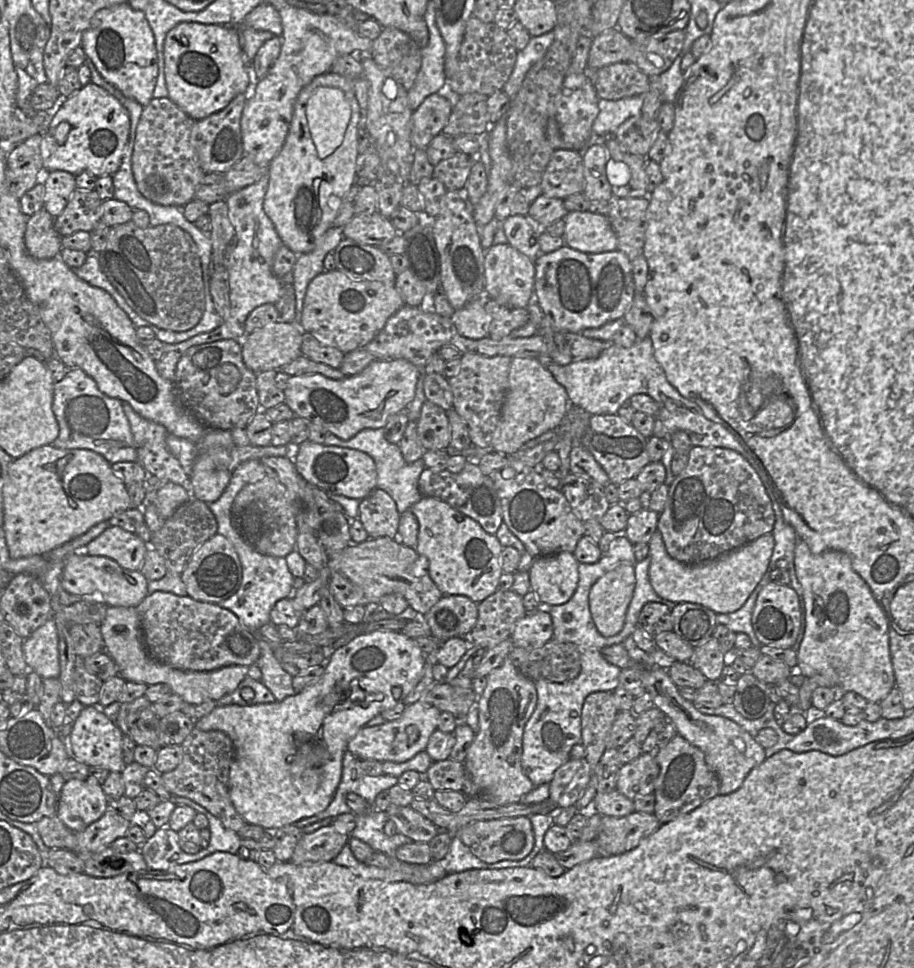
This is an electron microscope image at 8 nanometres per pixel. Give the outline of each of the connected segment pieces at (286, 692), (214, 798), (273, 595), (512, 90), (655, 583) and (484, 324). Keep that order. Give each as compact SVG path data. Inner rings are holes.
M259 640L260 656L256 665L261 670L261 682L266 686L276 701L282 701L288 696L298 693L292 686L293 677L287 673L274 657L273 650L264 640Z
M193 728L181 744L183 757L172 771L161 775L163 784L172 796L186 797L213 814L228 829L240 831L247 823L236 811L229 792L230 768L235 758L235 748L223 731L202 731Z
M247 460L232 473L229 484L222 495L214 502L206 503L217 521L217 533L225 536L233 545L242 565L242 580L236 593L218 605L233 612L241 624L250 632L256 633L260 627L270 623L270 612L281 599L288 598L294 592L294 576L289 571L284 557L260 554L248 543L231 514L233 501L239 491L247 484L255 483L266 476L260 460Z
M554 31L530 38L529 43L518 51L514 69L504 86L505 93L512 100L521 88L528 70L546 54L554 41Z
M655 531L649 541L649 581L657 595L674 603L691 602L700 604L714 611L716 614L733 613L740 609L765 574L774 549L772 533L764 534L757 539L729 551L716 559L697 564L686 564L672 558L663 542L662 535Z
M479 296L461 309L455 310L451 321L463 337L479 340L488 337L491 317L485 310L489 297Z

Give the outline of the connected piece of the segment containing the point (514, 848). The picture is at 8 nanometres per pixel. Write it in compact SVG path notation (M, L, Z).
M528 816L479 820L469 823L452 835L458 836L476 857L488 864L503 860L522 860L530 854L535 842Z

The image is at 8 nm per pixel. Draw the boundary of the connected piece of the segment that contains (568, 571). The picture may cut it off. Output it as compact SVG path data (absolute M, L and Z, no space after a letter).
M571 552L535 557L529 581L539 603L560 605L569 601L578 584L578 564Z

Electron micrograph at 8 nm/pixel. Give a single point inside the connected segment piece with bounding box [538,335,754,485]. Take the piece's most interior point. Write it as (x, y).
(601, 385)

